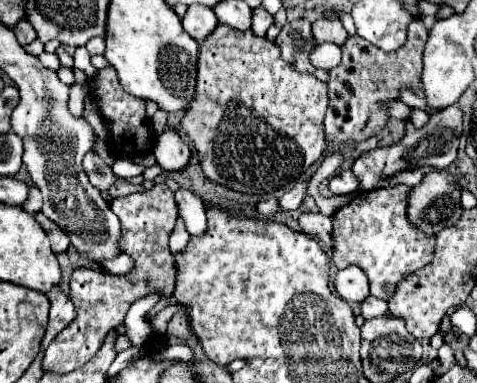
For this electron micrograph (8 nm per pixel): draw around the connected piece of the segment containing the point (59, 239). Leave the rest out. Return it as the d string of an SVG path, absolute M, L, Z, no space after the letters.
M36 214L36 220L40 222L40 226L46 230L50 242L52 242L52 250L54 254L64 254L70 246L70 238L66 238L66 234L62 234L62 230L58 230L58 226L54 226L54 222L50 222L48 218L44 218L44 214Z

